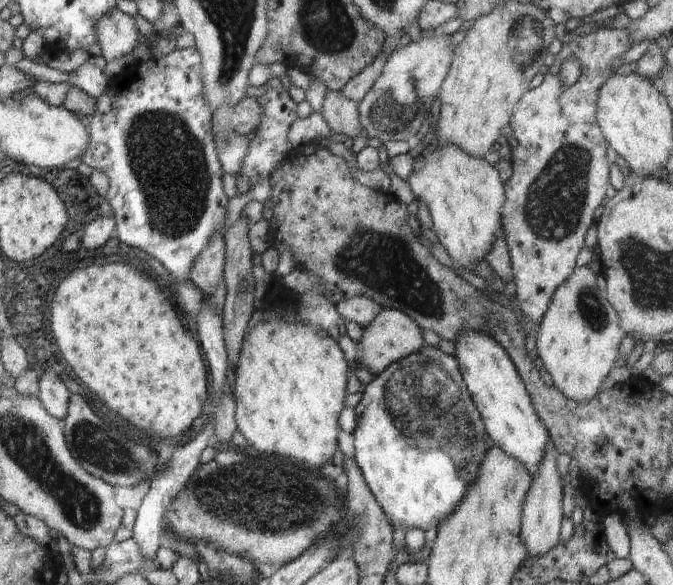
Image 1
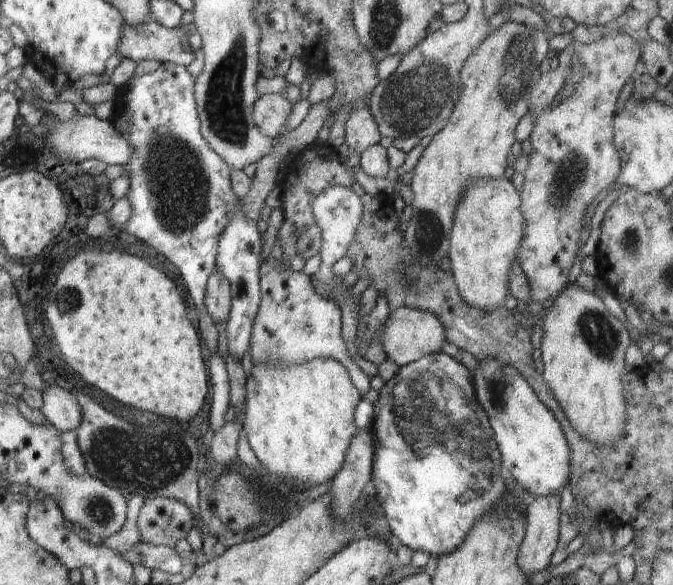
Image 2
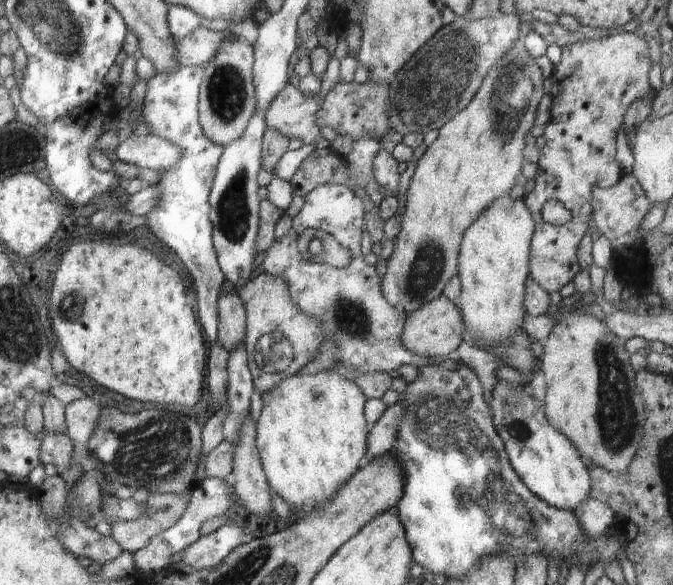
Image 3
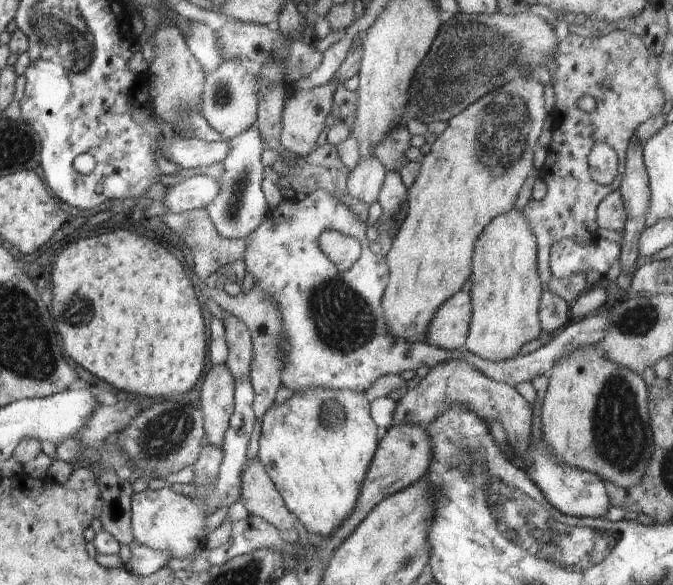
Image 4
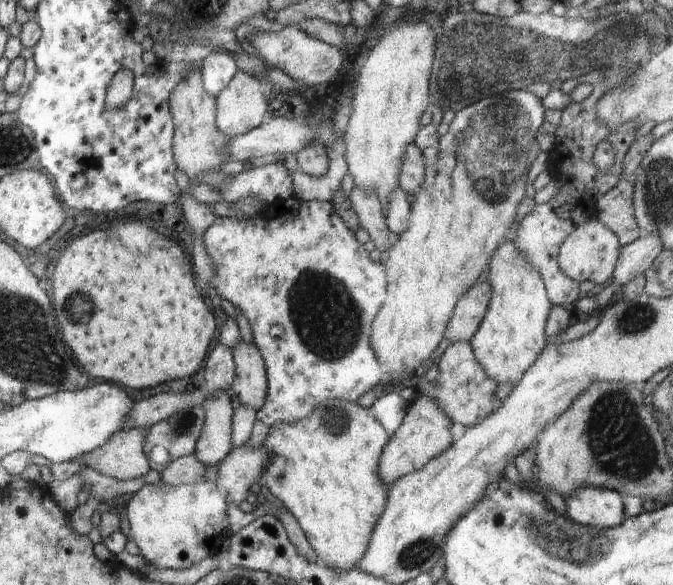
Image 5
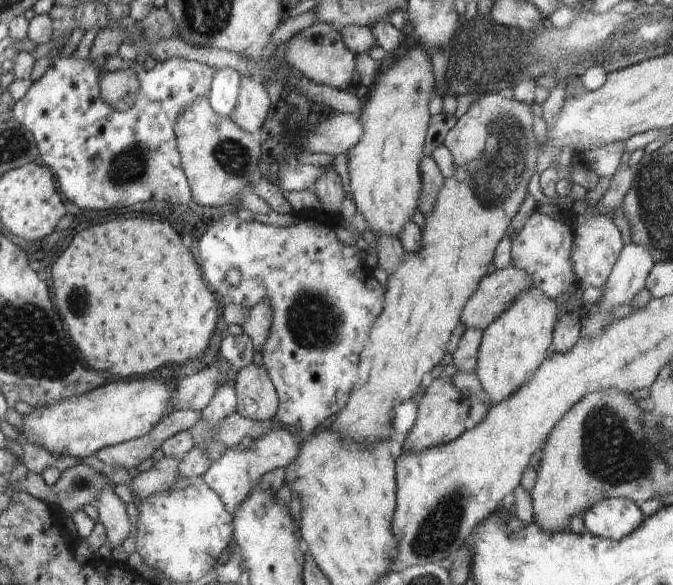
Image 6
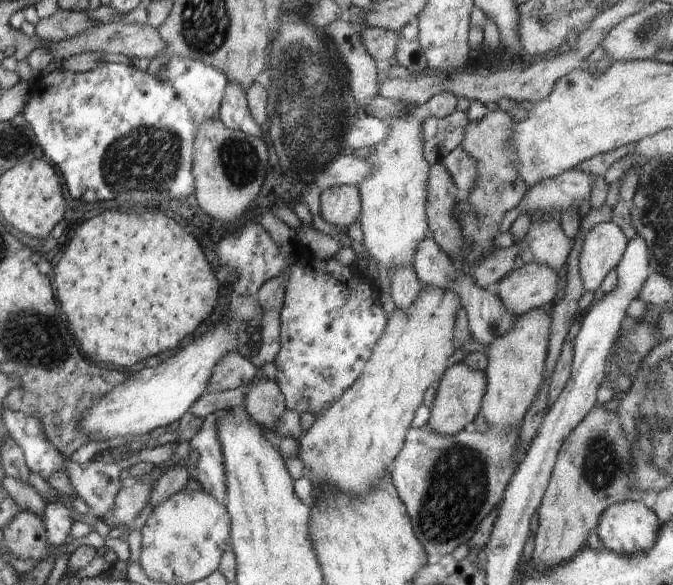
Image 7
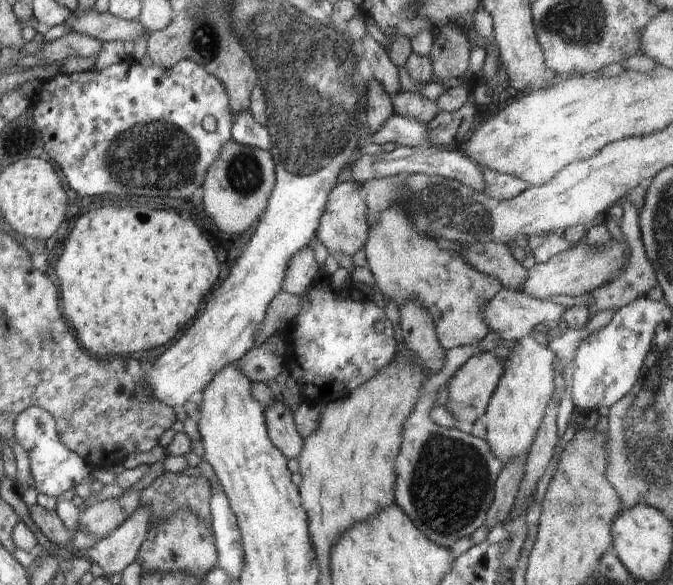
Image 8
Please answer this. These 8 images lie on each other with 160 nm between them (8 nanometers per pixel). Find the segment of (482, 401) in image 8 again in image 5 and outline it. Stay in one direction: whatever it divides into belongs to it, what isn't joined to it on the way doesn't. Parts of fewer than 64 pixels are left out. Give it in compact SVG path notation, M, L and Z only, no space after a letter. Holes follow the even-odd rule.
M421 394L414 403L408 406L402 426L398 428L397 432L394 432L394 436L390 437L380 456L378 474L380 474L382 484L390 489L394 480L420 470L431 459L448 450L453 443L451 425L452 420L442 410L442 406L438 406L428 394Z

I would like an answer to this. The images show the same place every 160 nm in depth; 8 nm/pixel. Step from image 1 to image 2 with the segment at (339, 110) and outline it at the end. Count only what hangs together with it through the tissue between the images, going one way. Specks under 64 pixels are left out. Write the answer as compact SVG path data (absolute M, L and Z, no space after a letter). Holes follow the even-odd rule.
M367 106L354 109L345 123L345 143L355 151L365 151L381 139L380 131Z

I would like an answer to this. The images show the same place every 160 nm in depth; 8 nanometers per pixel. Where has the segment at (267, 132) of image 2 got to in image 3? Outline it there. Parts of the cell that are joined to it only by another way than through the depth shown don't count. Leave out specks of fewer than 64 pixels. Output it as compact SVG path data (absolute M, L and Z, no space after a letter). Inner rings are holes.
M294 81L284 89L266 110L266 127L277 130L289 140L301 140L304 145L314 145L321 136L316 126L316 114L322 108L318 96L304 96Z

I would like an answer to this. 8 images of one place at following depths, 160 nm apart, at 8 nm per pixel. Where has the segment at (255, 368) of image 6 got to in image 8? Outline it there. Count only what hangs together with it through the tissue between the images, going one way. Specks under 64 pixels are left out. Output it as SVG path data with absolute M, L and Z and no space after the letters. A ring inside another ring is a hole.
M277 400L264 408L267 433L272 444L279 448L287 459L298 457L304 439L297 431L292 411L284 402Z

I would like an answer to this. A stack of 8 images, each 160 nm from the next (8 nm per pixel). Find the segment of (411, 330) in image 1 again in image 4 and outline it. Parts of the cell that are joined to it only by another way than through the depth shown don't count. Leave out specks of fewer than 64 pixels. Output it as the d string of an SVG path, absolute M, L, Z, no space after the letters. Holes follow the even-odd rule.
M456 292L434 314L430 328L426 330L425 342L446 351L459 352L466 345L471 320L470 292Z

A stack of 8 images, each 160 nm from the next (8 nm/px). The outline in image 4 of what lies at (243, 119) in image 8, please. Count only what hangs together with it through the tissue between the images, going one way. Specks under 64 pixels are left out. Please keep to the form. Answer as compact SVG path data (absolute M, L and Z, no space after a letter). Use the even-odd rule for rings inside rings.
M190 20L190 30L188 30L188 34L182 36L186 46L204 71L214 72L224 62L224 58L220 58L215 31L208 24L198 22L198 20Z

